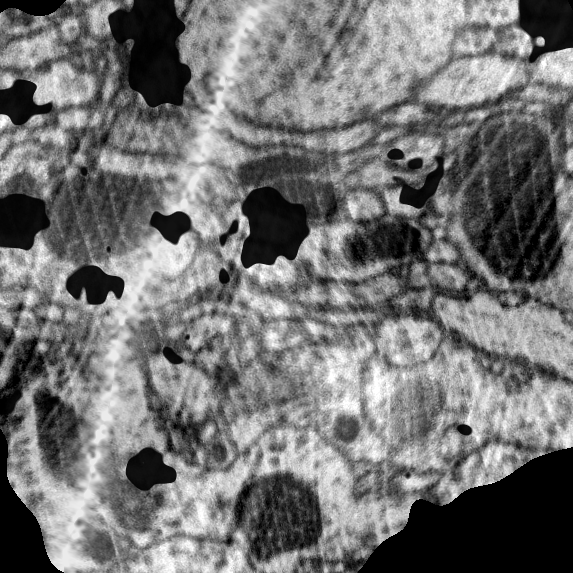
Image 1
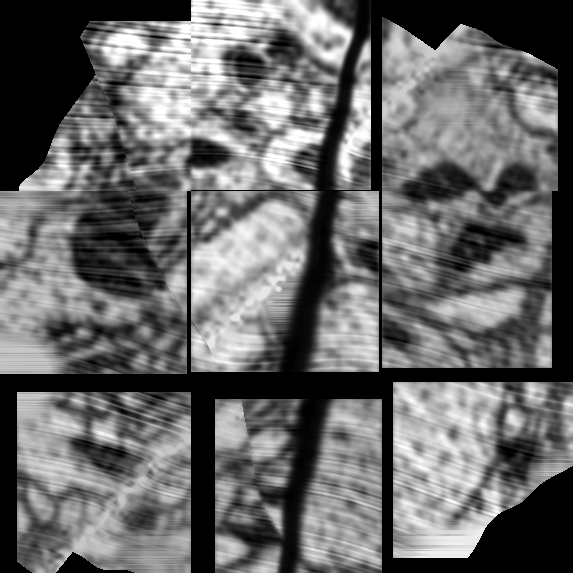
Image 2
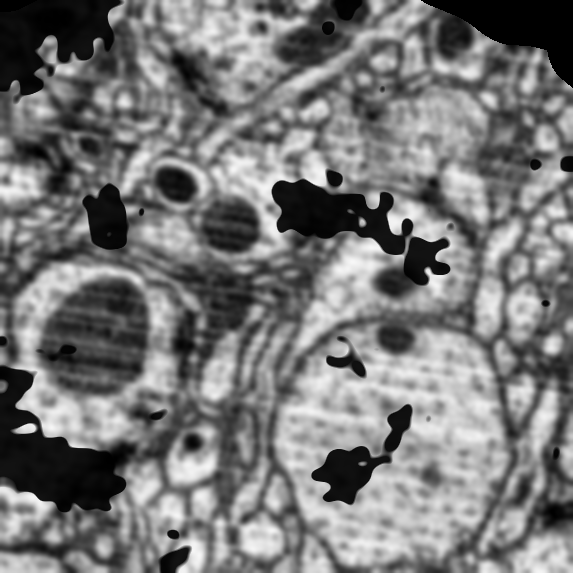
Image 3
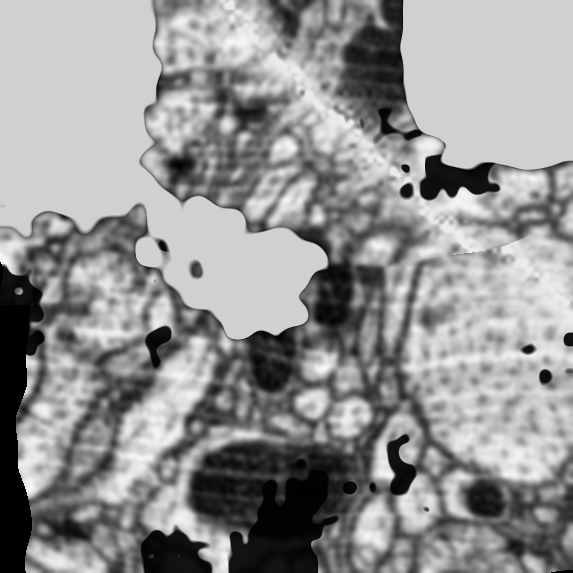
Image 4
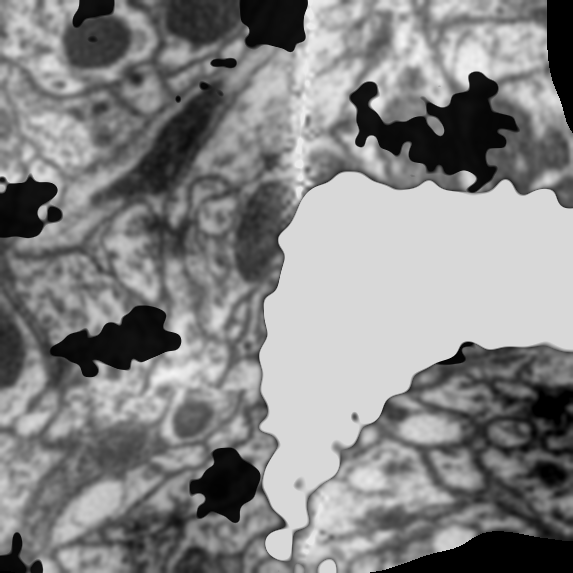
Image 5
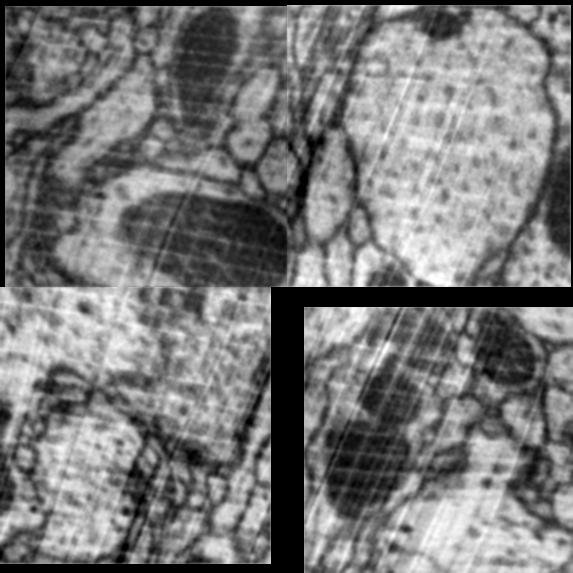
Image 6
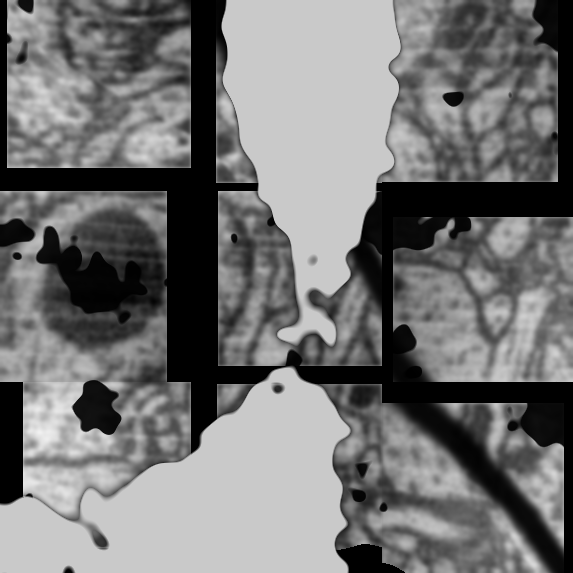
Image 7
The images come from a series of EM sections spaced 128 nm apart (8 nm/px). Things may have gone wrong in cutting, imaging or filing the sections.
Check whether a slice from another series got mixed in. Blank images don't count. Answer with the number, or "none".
5

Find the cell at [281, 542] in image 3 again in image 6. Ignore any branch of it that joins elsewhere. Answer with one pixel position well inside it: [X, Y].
[285, 171]

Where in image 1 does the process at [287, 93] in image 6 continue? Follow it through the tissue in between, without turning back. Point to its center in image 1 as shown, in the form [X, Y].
[375, 175]

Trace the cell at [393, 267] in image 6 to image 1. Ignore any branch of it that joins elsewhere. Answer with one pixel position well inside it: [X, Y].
[492, 2]

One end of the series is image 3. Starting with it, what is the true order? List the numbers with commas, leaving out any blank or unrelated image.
3, 7, 2, 1, 4, 6

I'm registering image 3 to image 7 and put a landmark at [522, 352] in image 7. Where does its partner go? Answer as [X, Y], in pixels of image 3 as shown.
[552, 419]

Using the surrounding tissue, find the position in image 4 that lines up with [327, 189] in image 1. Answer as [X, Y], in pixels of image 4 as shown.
[336, 347]

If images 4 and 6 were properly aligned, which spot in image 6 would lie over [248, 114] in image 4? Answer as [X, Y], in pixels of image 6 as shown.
[186, 442]

